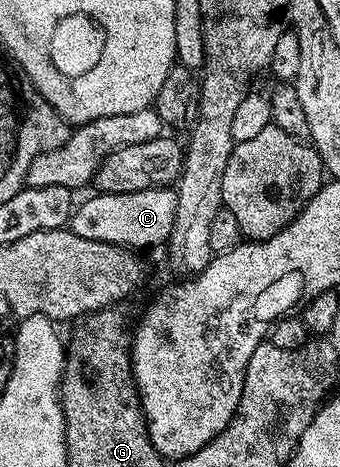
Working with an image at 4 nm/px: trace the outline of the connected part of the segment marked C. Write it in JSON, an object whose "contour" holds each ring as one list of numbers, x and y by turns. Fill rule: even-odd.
{"contour":[[163,188,160,190,145,190,131,194,99,194,87,202,79,201,73,214,70,215,69,229,76,232,76,236,84,236,88,240,100,240,116,246,139,248,138,246,158,246,167,241,172,232,172,224,176,220,176,196,174,190]]}

